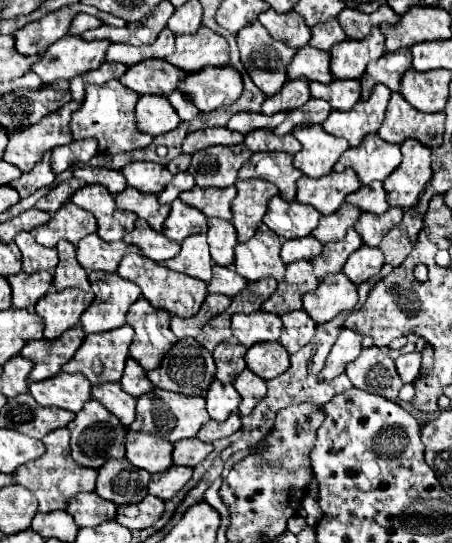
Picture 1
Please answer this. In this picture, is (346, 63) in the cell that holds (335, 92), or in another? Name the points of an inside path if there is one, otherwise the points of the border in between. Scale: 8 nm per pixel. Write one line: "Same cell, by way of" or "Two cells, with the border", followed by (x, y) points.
Two cells, with the border (334, 79), (360, 79)

